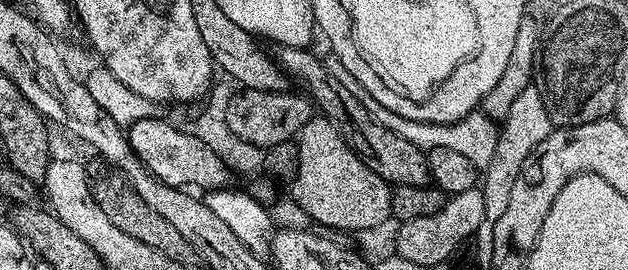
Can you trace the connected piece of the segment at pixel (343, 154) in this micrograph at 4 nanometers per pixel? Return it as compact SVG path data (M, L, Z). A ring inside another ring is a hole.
M311 116L297 136L296 142L300 161L295 178L290 183L290 195L315 224L318 222L326 227L355 233L376 227L391 216L391 186L378 173L372 172L368 165L364 165L362 158L347 146L339 130L325 116Z

